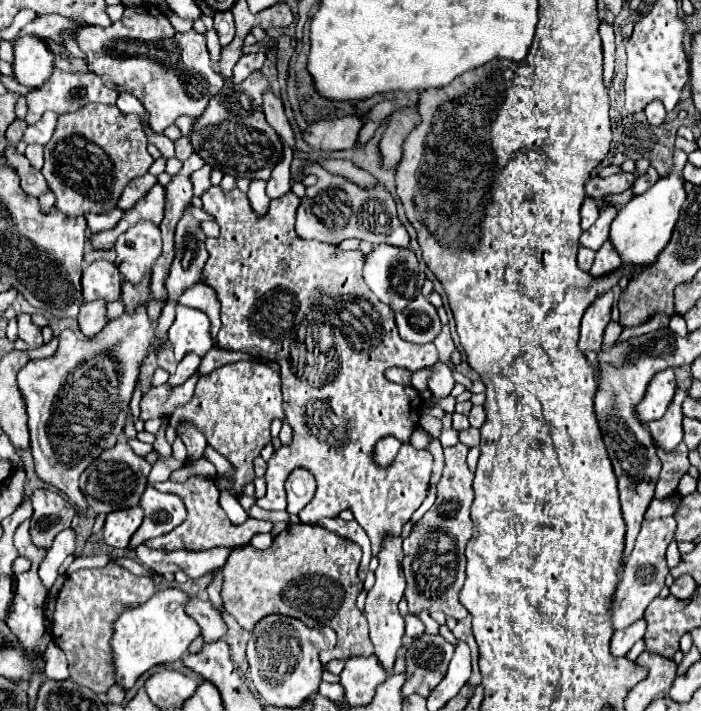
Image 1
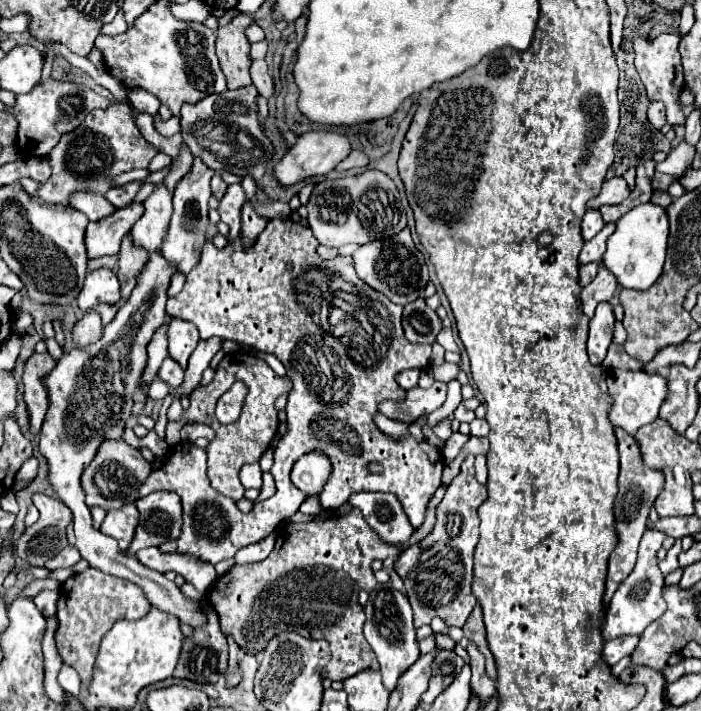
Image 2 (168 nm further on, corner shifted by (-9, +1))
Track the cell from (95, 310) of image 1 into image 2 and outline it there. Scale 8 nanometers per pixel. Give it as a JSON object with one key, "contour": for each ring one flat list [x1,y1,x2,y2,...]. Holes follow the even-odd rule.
{"contour":[[88,311,82,315,82,319,74,325,74,341,78,347,96,343,102,337,102,317,96,311]]}

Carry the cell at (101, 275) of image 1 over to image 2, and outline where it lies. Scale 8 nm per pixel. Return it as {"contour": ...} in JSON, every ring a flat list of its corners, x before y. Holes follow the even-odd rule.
{"contour":[[108,267,90,271,78,295,78,307,82,311,90,311,98,303,118,303,118,301,120,301,120,283,116,273]]}

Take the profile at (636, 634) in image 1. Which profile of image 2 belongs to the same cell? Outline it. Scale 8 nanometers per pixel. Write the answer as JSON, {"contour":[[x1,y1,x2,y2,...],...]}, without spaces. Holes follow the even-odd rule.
{"contour":[[624,635,620,639,610,639,604,643,602,657,608,665,616,665,622,657,630,655,636,649,636,643,640,641,638,635]]}

